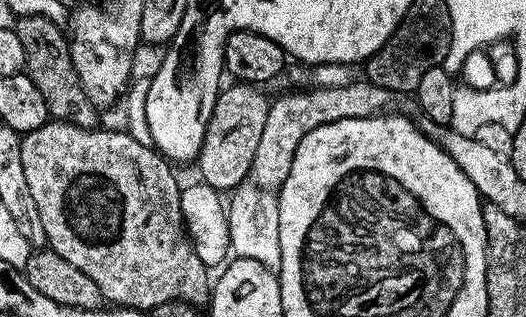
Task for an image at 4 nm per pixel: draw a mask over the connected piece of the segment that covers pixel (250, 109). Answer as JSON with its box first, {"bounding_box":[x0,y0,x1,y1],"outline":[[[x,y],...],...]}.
{"bounding_box":[197,81,269,193],"outline":[[[238,81],[218,92],[205,129],[205,141],[199,150],[197,166],[198,178],[208,183],[213,190],[230,193],[250,176],[253,165],[253,153],[257,153],[257,141],[261,141],[261,132],[265,126],[265,117],[269,99],[262,95],[258,86]]]}

